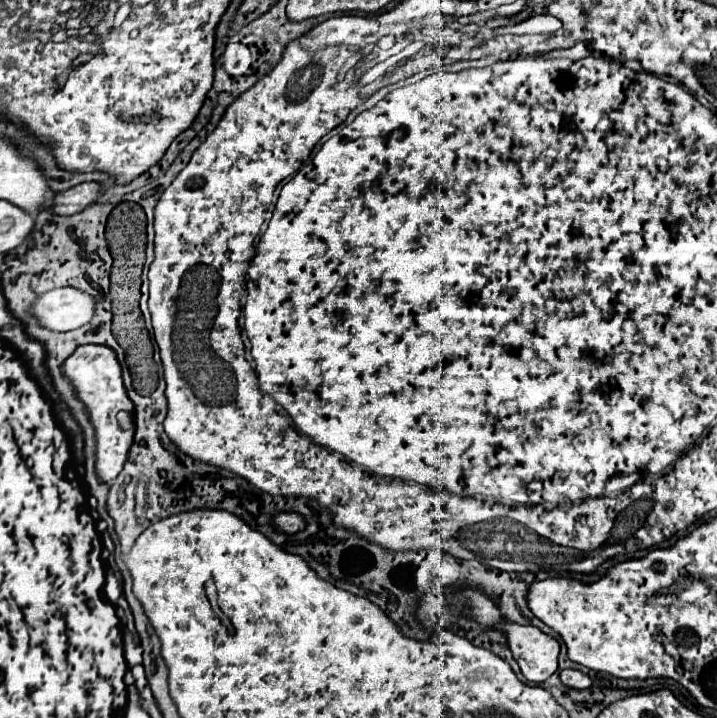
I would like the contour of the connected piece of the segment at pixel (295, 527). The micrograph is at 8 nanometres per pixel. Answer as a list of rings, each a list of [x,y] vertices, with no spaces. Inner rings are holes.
[[[281,512],[275,516],[273,524],[275,524],[275,528],[279,528],[285,534],[295,534],[305,528],[305,520],[297,512]]]

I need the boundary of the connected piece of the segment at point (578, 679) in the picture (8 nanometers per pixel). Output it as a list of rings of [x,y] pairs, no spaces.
[[[561,670],[559,676],[561,676],[561,682],[569,688],[583,690],[583,688],[591,686],[591,678],[587,674],[583,674],[581,670]]]

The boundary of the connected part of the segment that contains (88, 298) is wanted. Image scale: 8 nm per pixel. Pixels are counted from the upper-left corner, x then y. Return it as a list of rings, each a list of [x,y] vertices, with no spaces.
[[[65,286],[43,294],[37,304],[33,304],[31,312],[43,326],[57,332],[67,332],[89,324],[95,314],[95,306],[95,296],[73,286]]]

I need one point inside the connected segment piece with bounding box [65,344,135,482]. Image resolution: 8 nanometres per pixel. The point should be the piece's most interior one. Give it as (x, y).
(95, 372)

